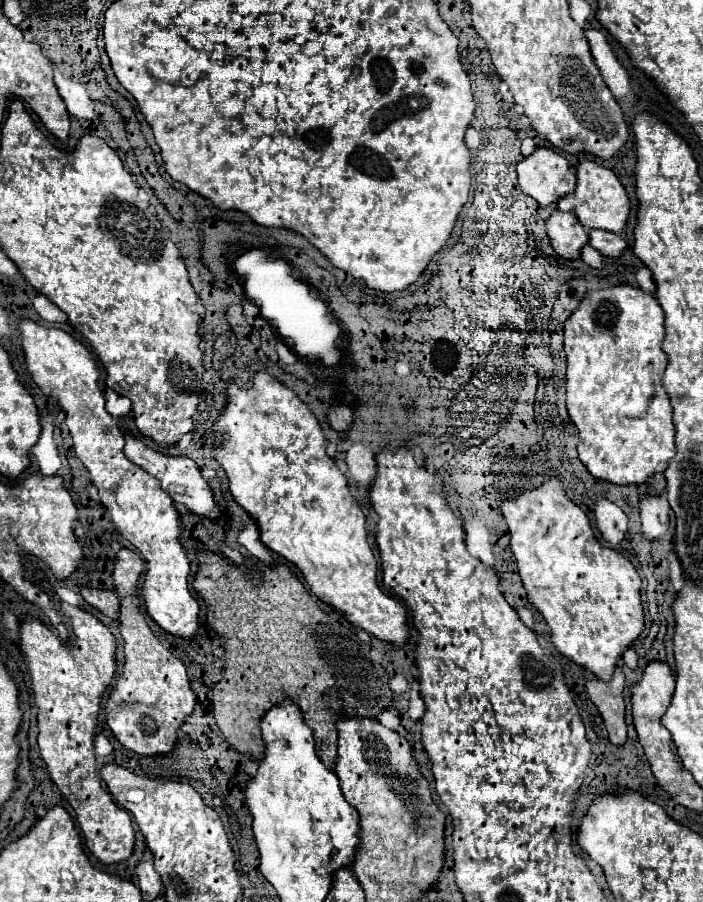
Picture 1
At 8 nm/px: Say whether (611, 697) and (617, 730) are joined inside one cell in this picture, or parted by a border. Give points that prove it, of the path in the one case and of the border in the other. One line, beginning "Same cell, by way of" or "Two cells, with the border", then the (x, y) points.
Same cell, by way of (619, 714)

